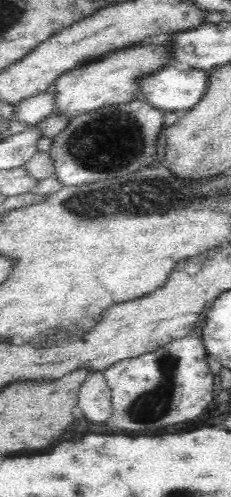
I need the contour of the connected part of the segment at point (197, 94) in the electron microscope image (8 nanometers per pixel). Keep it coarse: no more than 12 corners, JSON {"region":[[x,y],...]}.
{"region":[[170,67],[141,99],[185,114],[207,94],[210,69]]}

